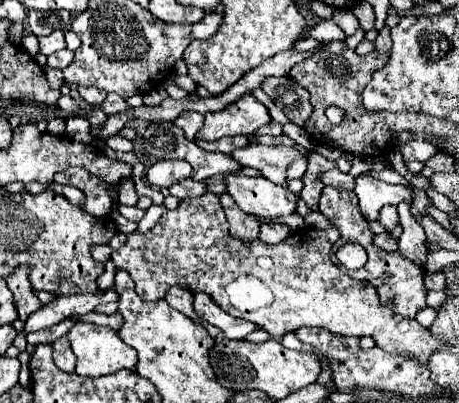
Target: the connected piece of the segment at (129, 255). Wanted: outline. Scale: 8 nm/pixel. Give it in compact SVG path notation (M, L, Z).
M207 191L197 199L183 199L181 205L173 211L165 211L161 221L151 231L129 233L125 245L113 251L111 259L119 269L127 271L133 277L135 291L139 299L145 303L155 303L159 299L165 299L169 287L177 285L191 293L205 291L225 313L237 319L253 321L257 327L265 329L275 339L279 339L287 331L297 331L303 325L323 327L337 335L357 335L357 337L371 335L377 347L389 353L403 353L413 359L419 359L421 363L427 363L431 351L441 347L443 341L431 337L429 329L421 327L415 319L401 317L381 307L377 287L365 281L357 281L349 275L343 275L339 267L331 261L331 249L339 237L341 233L335 227L331 229L303 227L293 231L289 239L277 245L261 243L261 239L253 239L253 243L241 243L241 239L233 239L233 235L229 235L229 223L221 211L219 197Z

